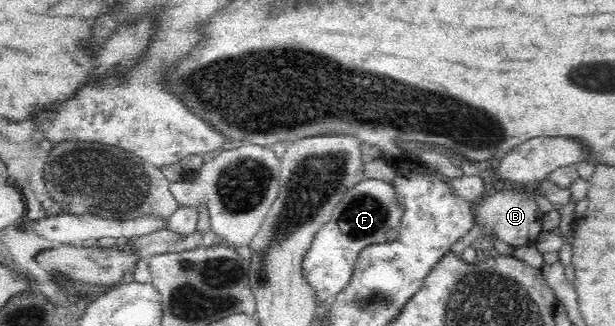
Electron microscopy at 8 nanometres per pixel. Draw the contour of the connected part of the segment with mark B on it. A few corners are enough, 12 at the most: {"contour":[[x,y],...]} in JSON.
{"contour":[[505,189],[477,202],[481,235],[533,245],[543,213],[535,191]]}

